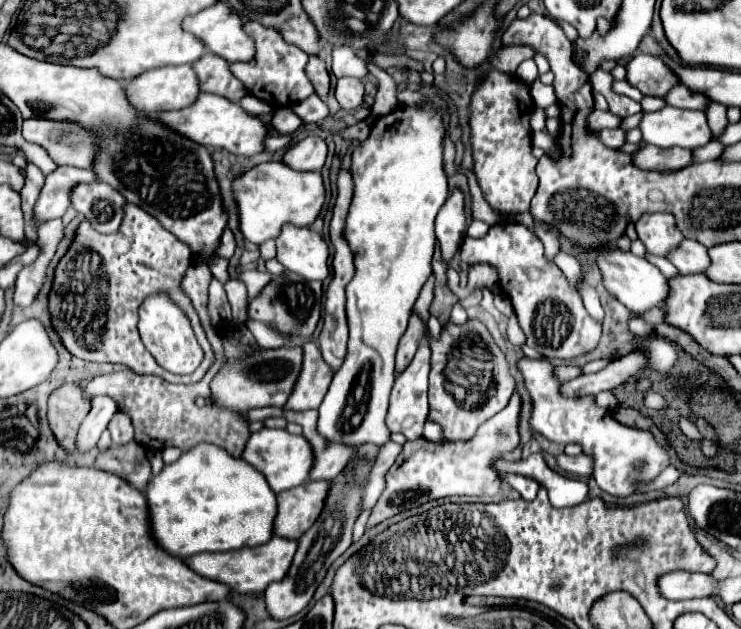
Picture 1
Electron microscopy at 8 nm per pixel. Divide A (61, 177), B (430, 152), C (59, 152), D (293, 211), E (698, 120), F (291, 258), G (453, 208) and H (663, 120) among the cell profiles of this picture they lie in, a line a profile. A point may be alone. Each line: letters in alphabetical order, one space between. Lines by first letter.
A
B
C
D
E H
F
G

